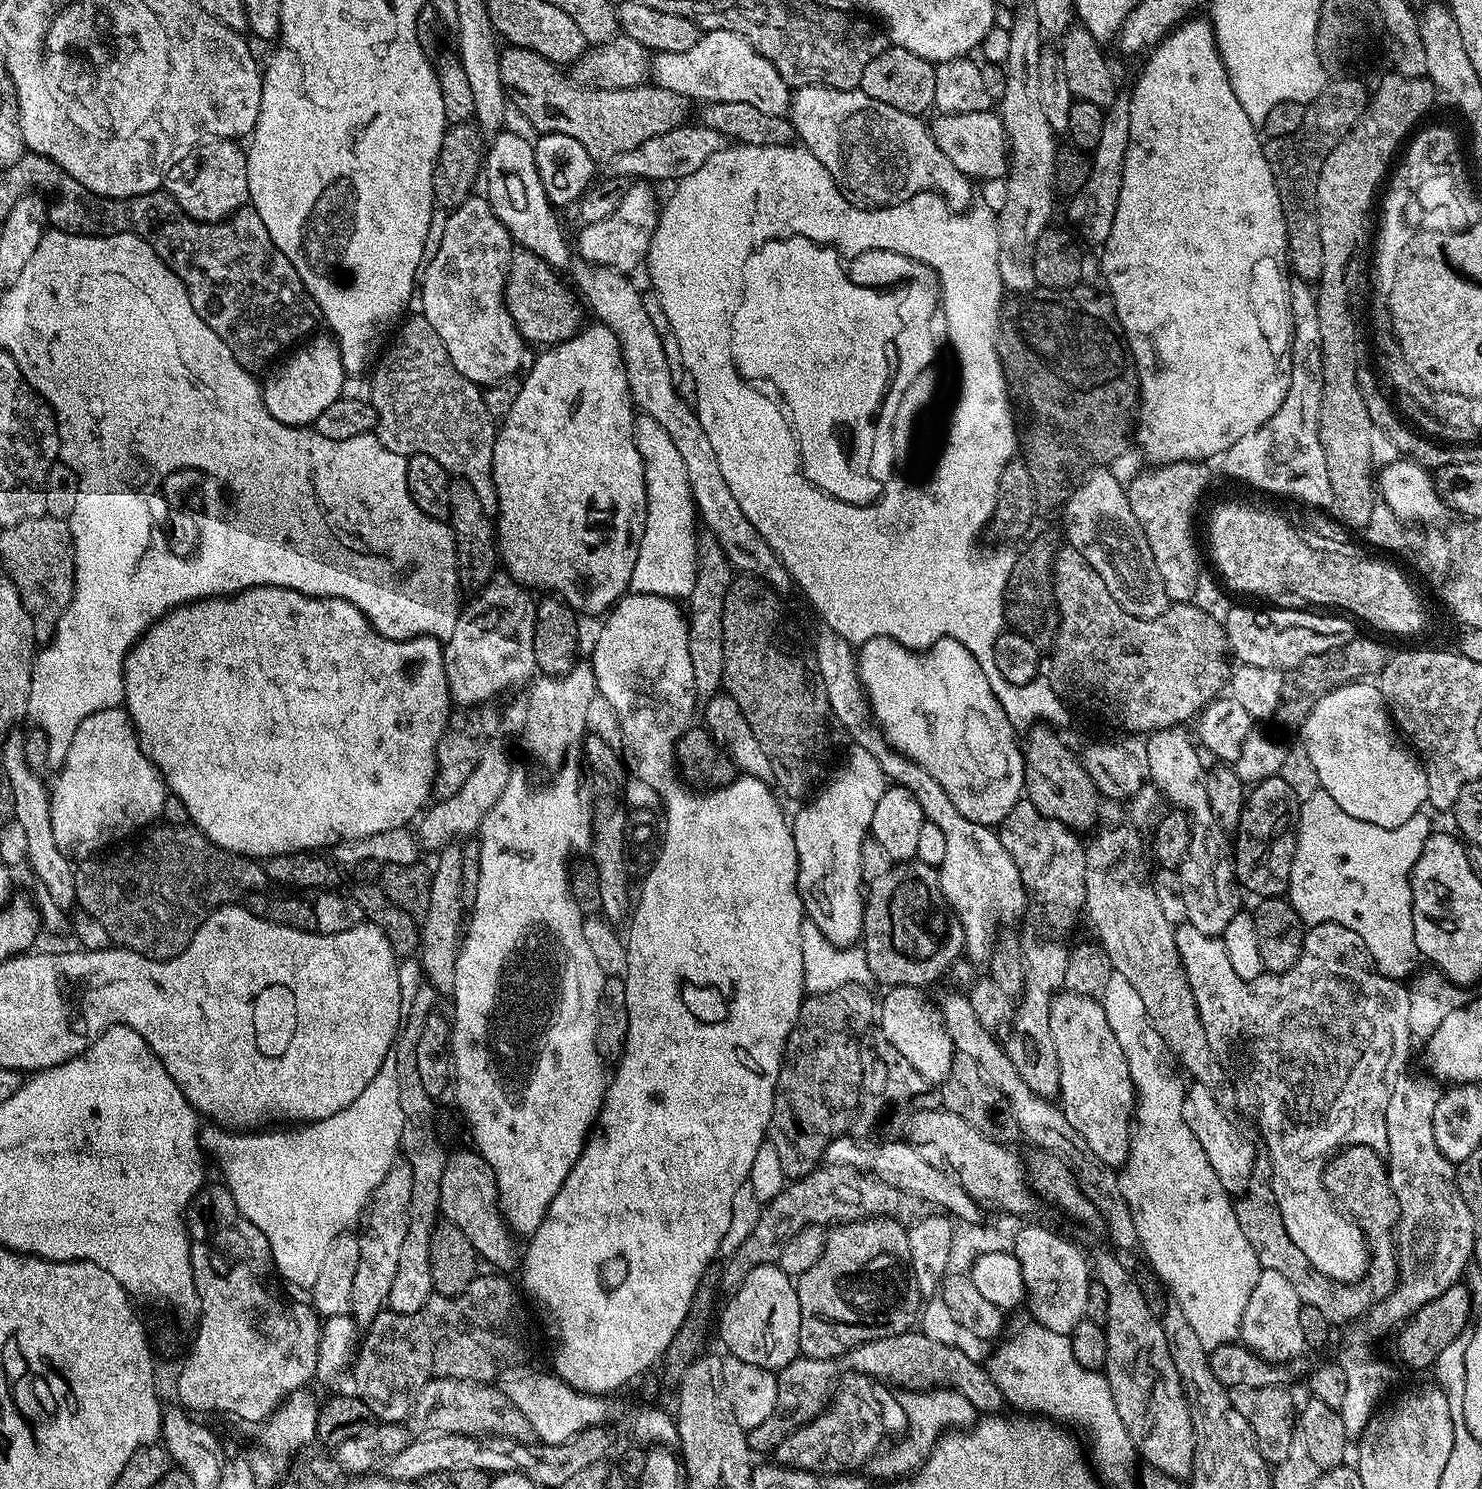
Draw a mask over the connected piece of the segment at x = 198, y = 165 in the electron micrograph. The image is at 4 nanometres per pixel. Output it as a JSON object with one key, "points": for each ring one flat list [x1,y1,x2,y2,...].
{"points":[[209,138,193,148,186,158,182,158,168,172,166,191,178,202,180,209,193,216,195,220,215,222,224,220,249,203,248,199,248,154,243,147,239,148,236,140,218,140]]}

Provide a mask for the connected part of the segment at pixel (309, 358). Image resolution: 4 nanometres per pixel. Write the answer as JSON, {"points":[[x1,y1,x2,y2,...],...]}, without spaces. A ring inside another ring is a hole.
{"points":[[313,335,307,342,301,343,291,355,281,359,267,373,269,376,262,380,266,410,270,410,270,414,274,414,278,422,291,428,315,425,318,414,322,414,341,397,340,391,346,373,342,366,340,347,335,336,320,335],[288,358,289,360,286,360]]}

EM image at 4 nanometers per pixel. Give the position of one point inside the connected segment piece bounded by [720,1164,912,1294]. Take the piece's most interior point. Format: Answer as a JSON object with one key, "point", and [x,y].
{"point":[834,1194]}

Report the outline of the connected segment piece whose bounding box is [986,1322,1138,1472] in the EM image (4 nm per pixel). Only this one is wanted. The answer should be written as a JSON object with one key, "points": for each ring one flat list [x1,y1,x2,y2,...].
{"points":[[1029,1322,1014,1336,1010,1337,1000,1348,993,1349,986,1362,991,1380,1003,1394,1005,1401,1014,1405,1019,1411,1026,1414,1039,1414,1048,1418,1070,1420,1076,1422,1092,1434,1092,1456,1090,1458,1097,1471,1130,1470,1138,1462,1136,1444,1130,1438,1126,1426,1123,1425,1119,1411,1115,1408,1114,1396,1111,1393,1110,1382,1103,1371,1092,1371,1082,1366,1074,1357,1074,1348,1071,1336,1057,1334,1047,1330,1041,1324]]}

